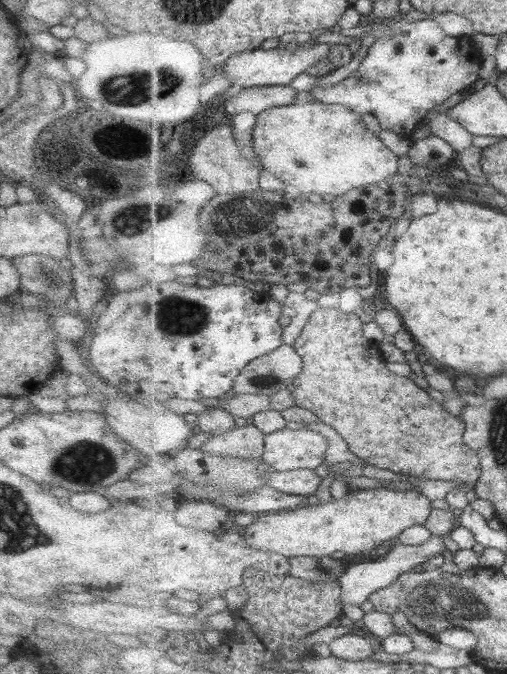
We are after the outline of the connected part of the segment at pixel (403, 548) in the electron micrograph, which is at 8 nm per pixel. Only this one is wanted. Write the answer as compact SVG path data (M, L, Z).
M434 535L429 542L421 546L407 546L406 544L398 542L382 559L351 565L342 573L342 577L339 579L342 588L342 601L357 606L363 604L363 602L367 602L370 594L377 592L380 588L385 588L393 584L401 575L413 570L416 564L426 566L426 561L429 560L433 554L441 553L444 547L449 548L453 546L448 538Z

